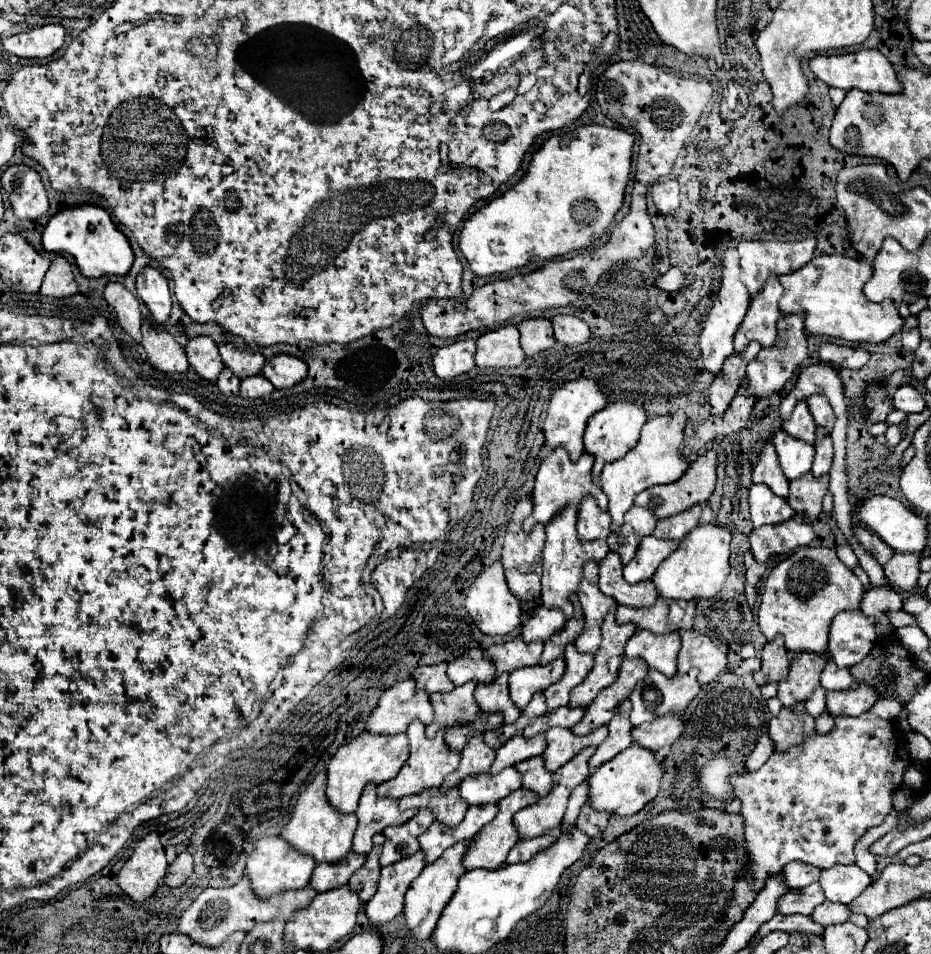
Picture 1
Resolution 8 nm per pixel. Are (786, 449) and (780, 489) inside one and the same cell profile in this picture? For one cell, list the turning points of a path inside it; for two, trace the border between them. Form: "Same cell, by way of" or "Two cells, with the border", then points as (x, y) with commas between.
Two cells, with the border (771, 443), (774, 445), (776, 454), (778, 455), (778, 460), (780, 466), (782, 467), (782, 472), (789, 481)

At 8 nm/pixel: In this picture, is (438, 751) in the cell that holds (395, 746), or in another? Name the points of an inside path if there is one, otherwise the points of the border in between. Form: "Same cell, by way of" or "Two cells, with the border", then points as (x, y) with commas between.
Two cells, with the border (377, 785), (394, 778), (406, 763), (406, 760), (408, 760), (409, 742), (406, 733)

